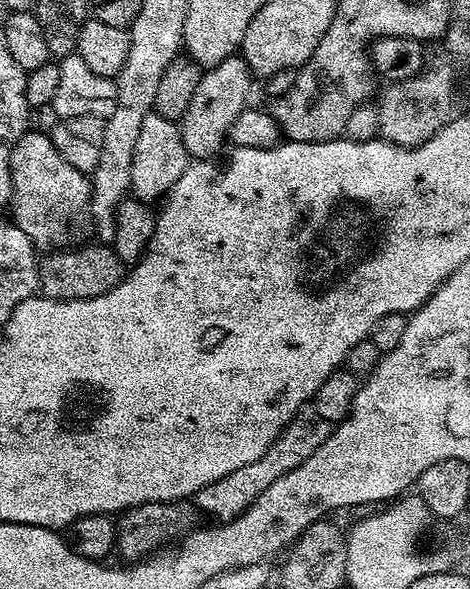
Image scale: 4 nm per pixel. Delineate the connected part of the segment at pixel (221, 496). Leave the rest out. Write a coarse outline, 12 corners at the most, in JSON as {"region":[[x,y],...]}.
{"region":[[296,416],[260,460],[200,488],[193,505],[239,518],[284,472],[300,468],[331,422]]}

